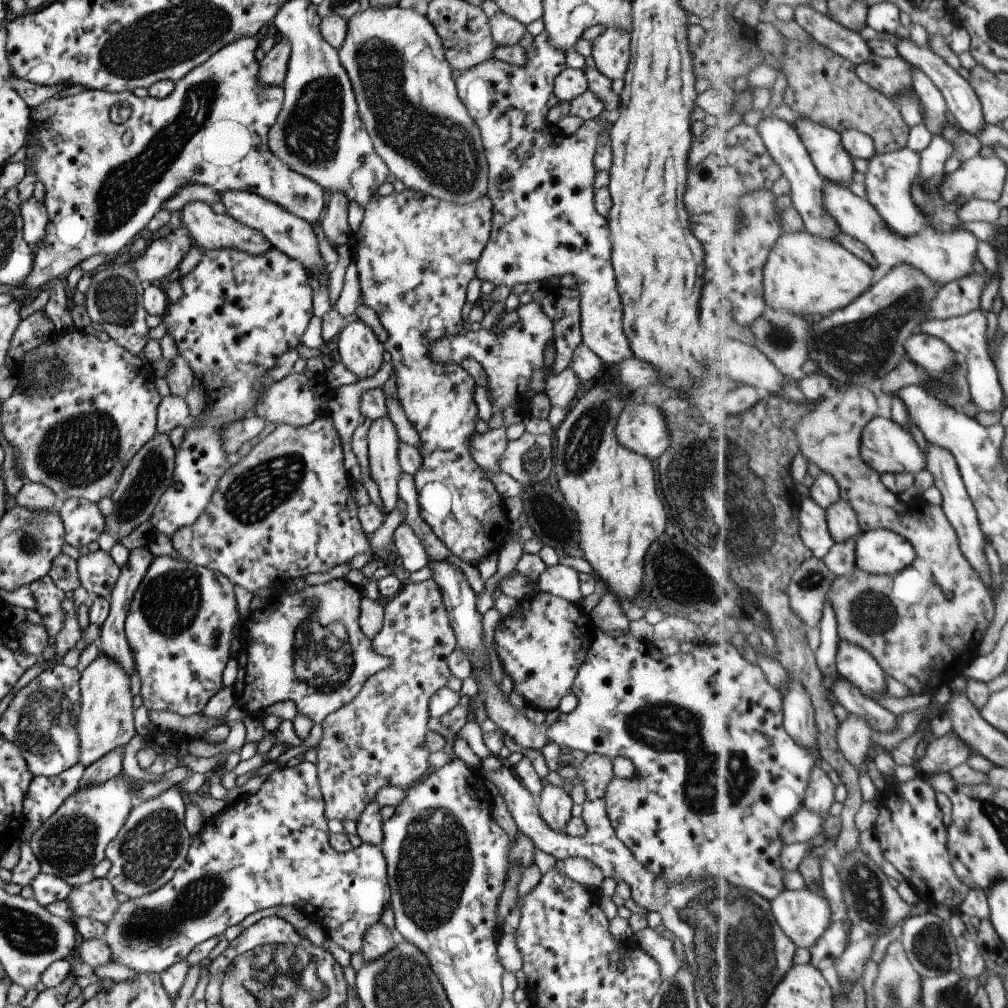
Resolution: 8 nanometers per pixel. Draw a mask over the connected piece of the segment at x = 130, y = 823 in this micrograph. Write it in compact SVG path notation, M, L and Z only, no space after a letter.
M177 786L171 787L163 794L147 799L140 805L131 808L117 834L104 848L104 857L111 863L105 878L115 892L121 892L121 894L128 896L129 899L139 898L161 888L166 882L171 880L177 867L185 860L190 843L190 835L183 825L183 811L184 804Z

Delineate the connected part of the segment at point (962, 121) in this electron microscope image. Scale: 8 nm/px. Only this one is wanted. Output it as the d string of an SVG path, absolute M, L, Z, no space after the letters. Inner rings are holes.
M911 37L908 40L900 38L897 46L900 56L903 59L922 68L933 79L937 88L943 93L948 104L948 110L954 115L957 124L961 126L961 128L971 131L974 135L978 136L978 132L981 132L981 129L987 125L987 122L985 120L981 99L973 88L973 85L965 80L965 78L957 72L956 68L953 68L933 49L930 47L920 47L912 41Z

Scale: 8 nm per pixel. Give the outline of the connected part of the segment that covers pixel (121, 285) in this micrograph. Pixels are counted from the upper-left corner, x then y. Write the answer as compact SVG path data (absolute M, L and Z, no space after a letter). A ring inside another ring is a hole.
M107 262L90 276L90 285L84 292L85 312L90 320L100 324L103 331L121 348L128 350L132 355L141 353L141 349L148 340L149 329L145 325L146 310L141 304L141 293L145 284L137 278L135 271L124 264Z

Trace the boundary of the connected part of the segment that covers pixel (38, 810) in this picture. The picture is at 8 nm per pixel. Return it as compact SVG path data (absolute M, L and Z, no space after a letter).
M77 762L71 768L50 777L32 777L22 802L26 823L36 825L48 819L77 790L85 767L83 763Z

